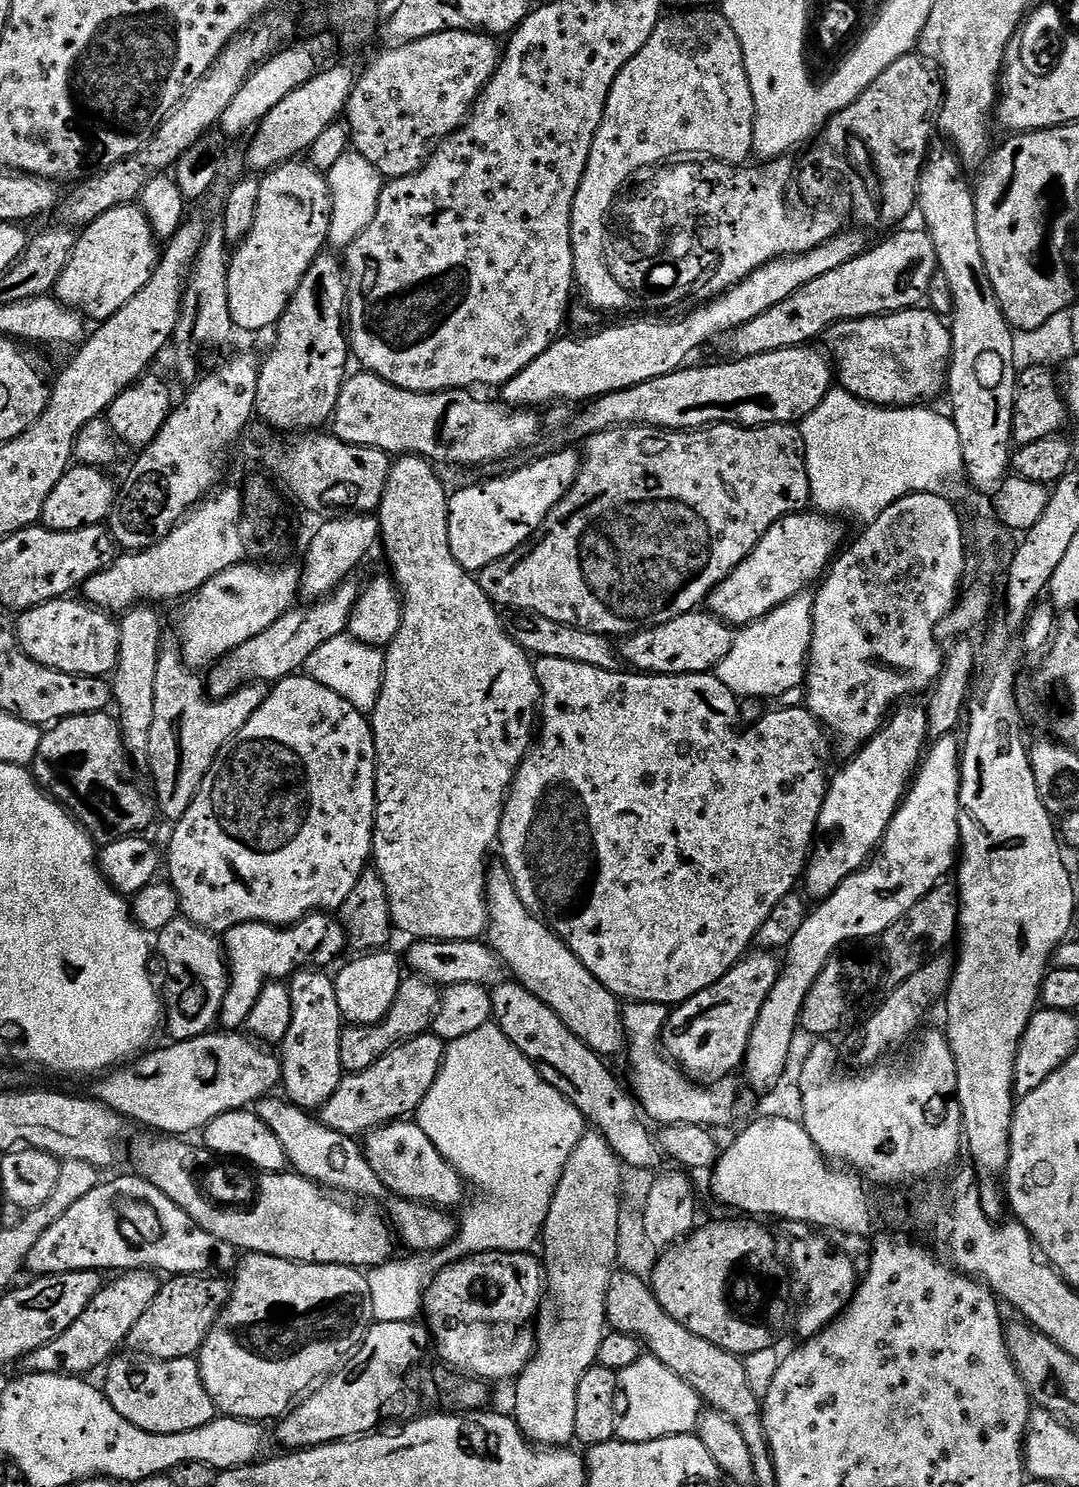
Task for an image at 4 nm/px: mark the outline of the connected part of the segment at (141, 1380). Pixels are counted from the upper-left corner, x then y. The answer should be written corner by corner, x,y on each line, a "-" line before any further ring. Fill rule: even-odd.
120,1354
107,1365
103,1373
104,1397
138,1430
146,1430
150,1434
182,1434
182,1430
198,1430
198,1426
206,1426
206,1422
215,1420
218,1413
206,1386
202,1382
199,1359
187,1356
177,1360
153,1360
151,1358
137,1358
135,1355

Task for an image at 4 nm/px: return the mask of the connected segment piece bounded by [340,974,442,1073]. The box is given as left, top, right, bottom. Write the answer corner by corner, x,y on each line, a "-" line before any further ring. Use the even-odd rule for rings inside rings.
415,974
405,975
398,986
394,1006
390,1006
390,1010
386,1014
386,1018
382,1018
382,1022
354,1024
341,1028
340,1053
345,1073
366,1070
370,1066
374,1066
374,1062
378,1062
378,1058
382,1058
402,1042
425,1035
432,1027
432,1019
436,1017
436,1011
440,1009
441,995
441,989
431,980

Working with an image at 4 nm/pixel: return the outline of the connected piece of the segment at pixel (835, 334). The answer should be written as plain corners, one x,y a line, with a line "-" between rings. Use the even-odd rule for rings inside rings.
917,306
906,312
890,312
887,316
867,316
834,324
826,333
827,340
832,347
831,359
839,387
868,404
882,408
911,408
921,402
932,402
939,392
941,395
945,391
948,361
952,359
952,334
949,325
927,307

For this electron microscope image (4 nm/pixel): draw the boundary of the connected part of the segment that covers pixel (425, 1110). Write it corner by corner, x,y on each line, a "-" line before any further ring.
490,1022
486,1026
478,1026
478,1030
465,1034
462,1038
447,1041
444,1049
444,1065
440,1068
440,1073
434,1082
434,1086
430,1086
426,1098
421,1102
420,1107
416,1109
414,1120
422,1130
426,1130
426,1138
430,1138
430,1142
434,1142
438,1154
442,1154
442,1158
446,1158
446,1162
450,1162
450,1166
465,1182
471,1187
473,1184
481,1192
480,1204
484,1208
478,1209
476,1216
470,1217
465,1224
461,1223
459,1225
456,1238
451,1240
445,1248
439,1248
437,1252
427,1254
408,1254
405,1260
393,1258
385,1264
379,1264
376,1268
367,1269
366,1275
370,1286
370,1306
372,1307
372,1318
375,1322
415,1321
421,1315
424,1306
424,1292
431,1286
432,1277
437,1276
439,1272
448,1265
453,1264
455,1260
461,1260
479,1252
527,1252
535,1249
534,1246
536,1244
537,1247
544,1231
546,1214
550,1214
550,1202
554,1198
554,1190
558,1190
562,1170
566,1170
566,1162
570,1162
570,1154
574,1154
578,1142
584,1137
586,1131
584,1115
561,1092
554,1090
554,1086
550,1086
545,1073
532,1061
528,1060
526,1054
522,1054
522,1050
518,1050
518,1046
514,1046
514,1042
510,1042
510,1038
506,1038
506,1034
502,1034
502,1030
494,1022

